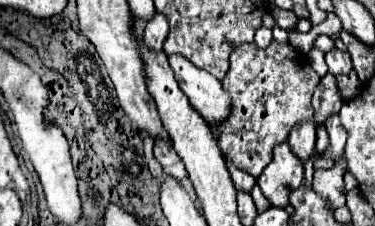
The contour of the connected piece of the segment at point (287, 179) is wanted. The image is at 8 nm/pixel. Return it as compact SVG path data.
M283 141L273 151L273 161L263 169L257 179L263 195L275 207L289 205L291 189L297 189L303 181L303 161L291 151L289 143Z

